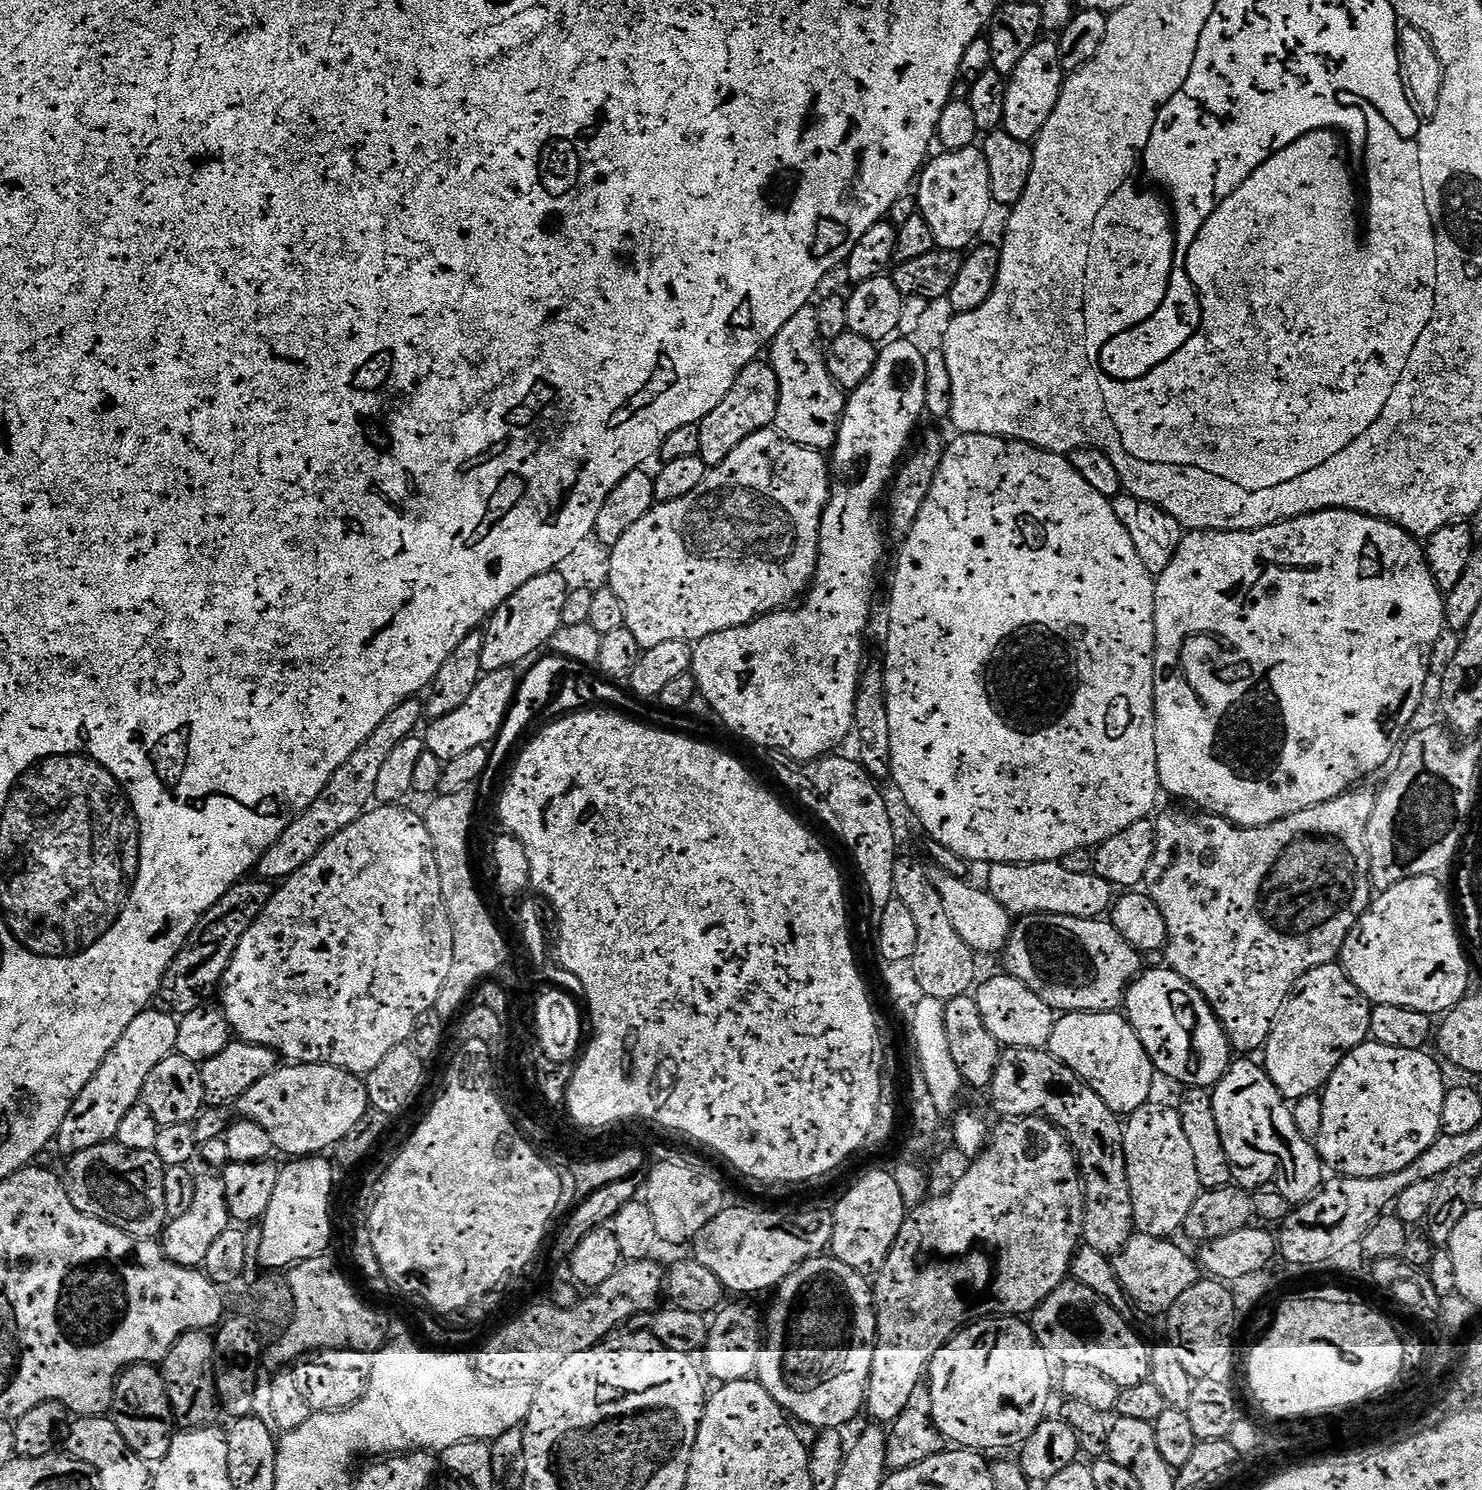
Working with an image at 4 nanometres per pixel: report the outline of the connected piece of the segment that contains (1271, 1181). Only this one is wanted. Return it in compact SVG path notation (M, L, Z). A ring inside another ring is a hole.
M1252 1058L1237 1059L1211 1089L1210 1099L1224 1154L1232 1168L1233 1181L1240 1182L1238 1180L1252 1175L1253 1189L1271 1185L1292 1206L1312 1199L1322 1184L1321 1161L1309 1141L1301 1136L1289 1105L1282 1102L1268 1073L1257 1061L1255 1064Z

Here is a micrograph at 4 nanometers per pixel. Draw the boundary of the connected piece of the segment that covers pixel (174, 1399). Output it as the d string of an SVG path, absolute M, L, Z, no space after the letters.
M193 1330L184 1333L173 1345L174 1350L164 1364L166 1391L170 1401L171 1411L176 1412L179 1427L184 1430L195 1430L207 1425L208 1415L217 1411L218 1397L212 1372L212 1352L214 1353L214 1340L207 1331Z

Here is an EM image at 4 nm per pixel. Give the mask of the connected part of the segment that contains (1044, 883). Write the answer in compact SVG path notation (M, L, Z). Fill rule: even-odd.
M1049 862L1047 864L993 864L987 869L988 884L986 891L1003 906L1005 912L1012 918L1047 918L1049 916L1069 916L1075 920L1095 921L1109 911L1108 892L1110 885L1102 878L1087 871L1071 872L1064 868L1063 863Z

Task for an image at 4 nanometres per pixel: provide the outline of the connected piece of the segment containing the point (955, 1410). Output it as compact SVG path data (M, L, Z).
M989 1318L982 1319L979 1322L971 1323L965 1328L961 1328L948 1343L941 1346L938 1354L934 1354L932 1363L926 1373L926 1388L928 1384L928 1400L932 1403L930 1407L930 1415L936 1423L938 1431L944 1428L941 1432L943 1435L948 1432L944 1438L945 1441L950 1436L956 1436L958 1440L964 1440L960 1446L964 1450L985 1450L984 1448L1012 1448L1023 1445L1024 1441L1031 1436L1032 1431L1043 1422L1044 1411L1046 1410L1047 1398L1053 1395L1054 1392L1054 1376L1052 1380L1052 1372L1048 1369L1050 1365L1050 1357L1045 1354L1040 1343L1037 1342L1036 1336L1032 1333L1031 1327L1023 1319L1020 1318Z

